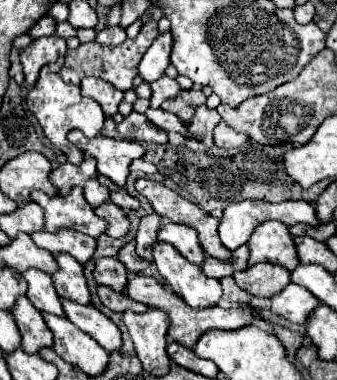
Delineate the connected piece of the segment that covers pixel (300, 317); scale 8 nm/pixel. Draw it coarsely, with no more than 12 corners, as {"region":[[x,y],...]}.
{"region":[[289,284],[271,298],[271,312],[305,326],[321,304],[309,290]]}

